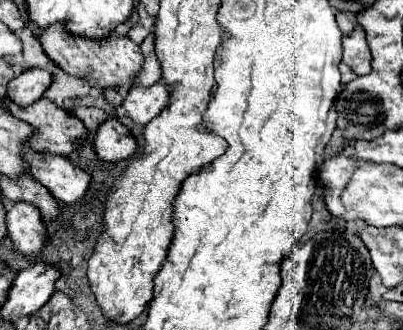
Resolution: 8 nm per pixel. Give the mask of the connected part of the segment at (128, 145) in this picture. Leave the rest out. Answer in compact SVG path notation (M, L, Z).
M110 118L98 126L94 136L94 152L100 160L118 162L132 156L134 150L136 150L134 136L116 118Z

